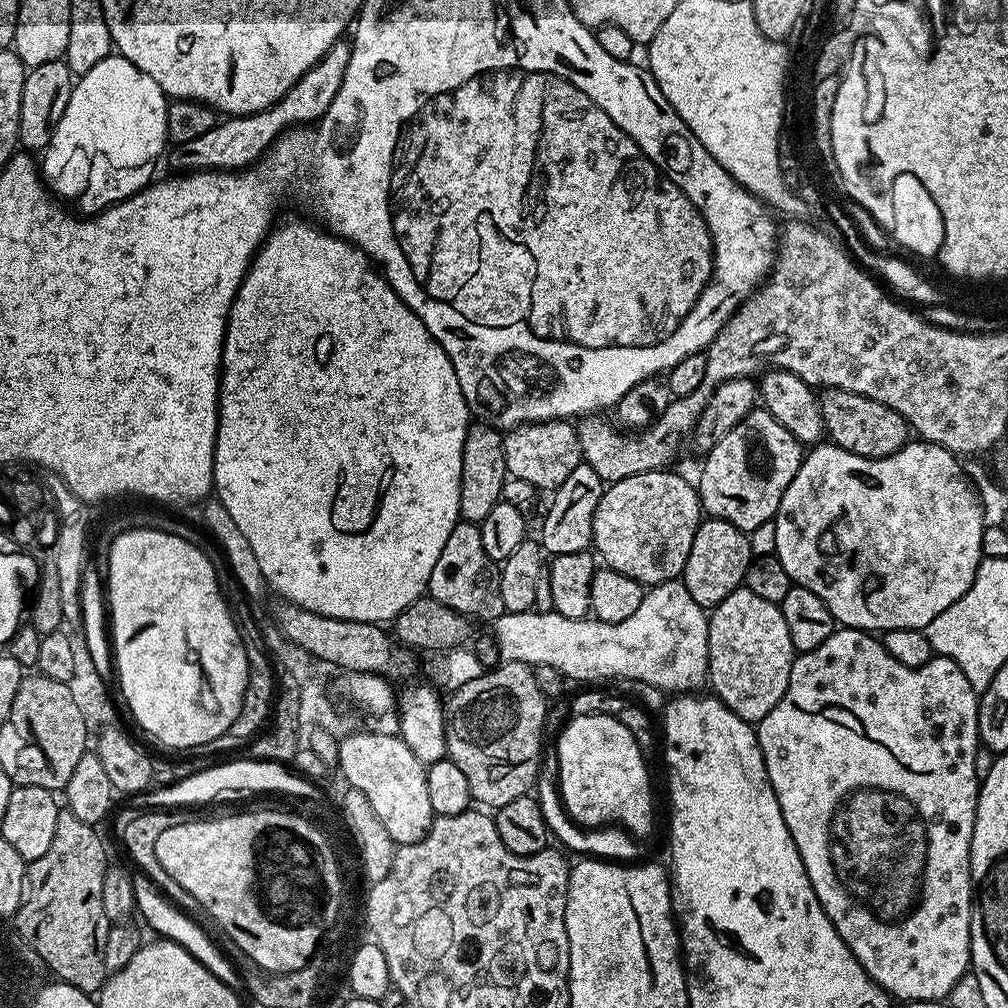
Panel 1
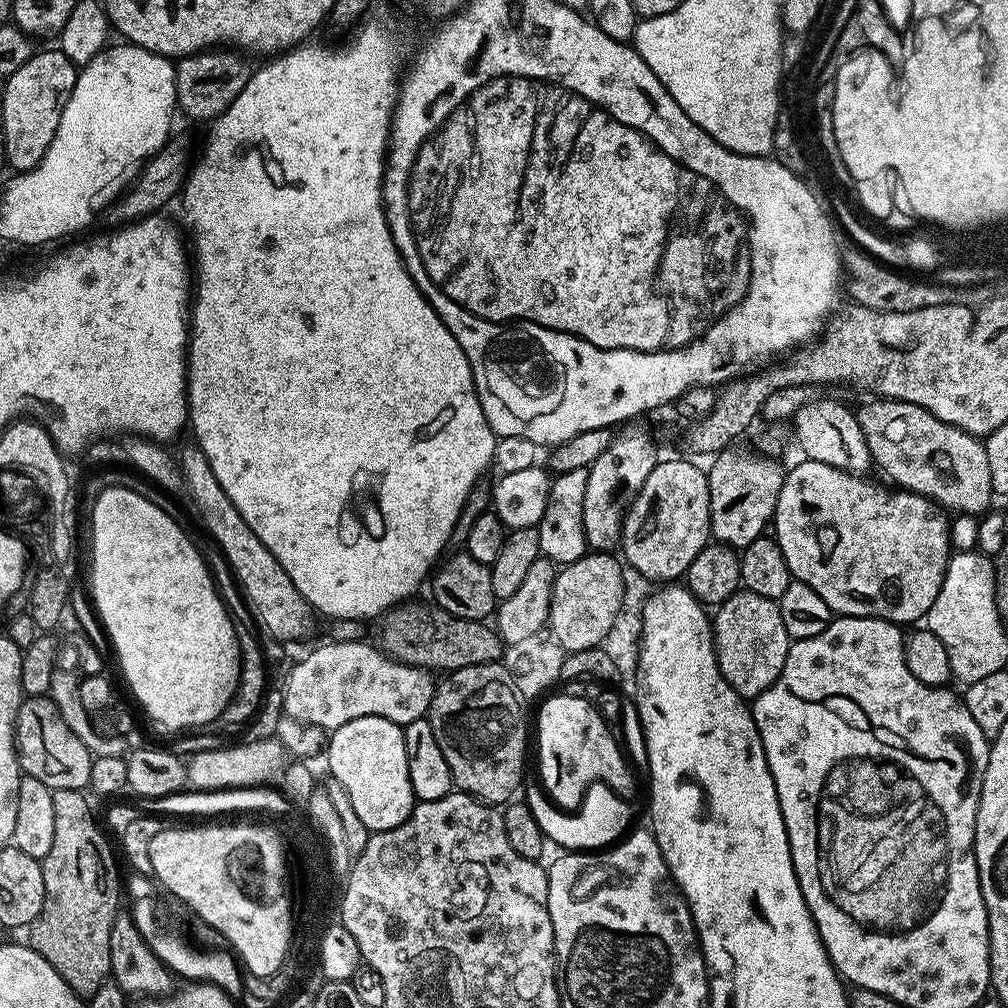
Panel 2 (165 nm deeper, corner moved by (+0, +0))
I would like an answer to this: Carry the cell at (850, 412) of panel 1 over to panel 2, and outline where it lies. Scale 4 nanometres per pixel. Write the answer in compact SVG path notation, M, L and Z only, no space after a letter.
M875 399L855 409L858 426L862 426L862 438L866 438L873 465L877 469L880 467L893 480L891 483L897 489L925 496L952 514L979 517L993 507L989 459L984 449L985 441L981 437L971 436L969 432L958 430L958 426L950 426L934 418L930 410L917 404L905 400Z

